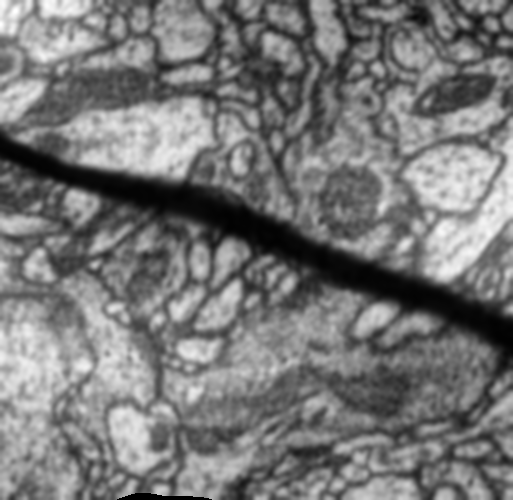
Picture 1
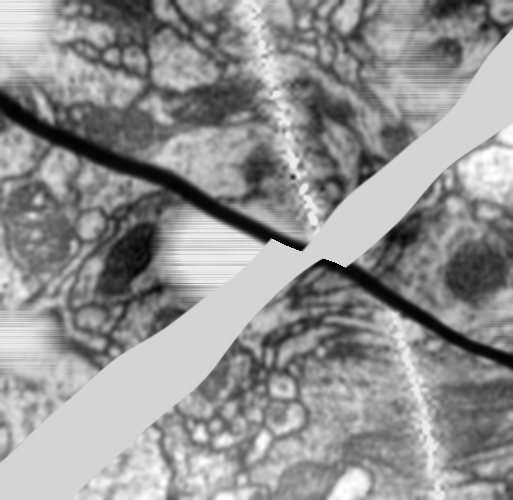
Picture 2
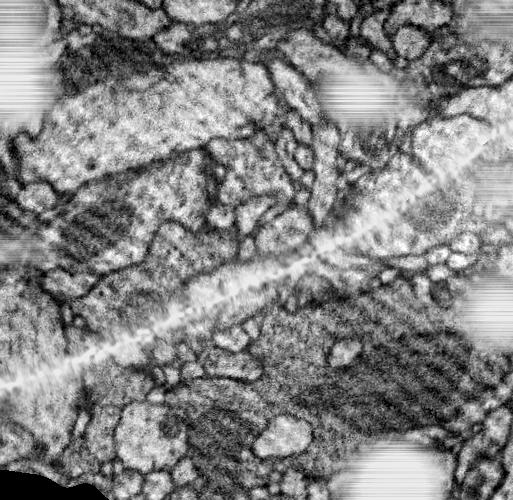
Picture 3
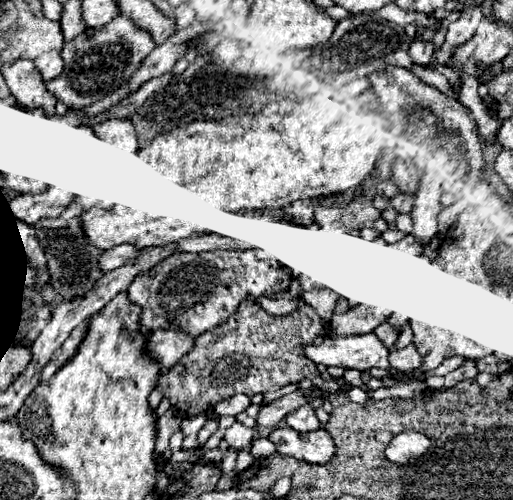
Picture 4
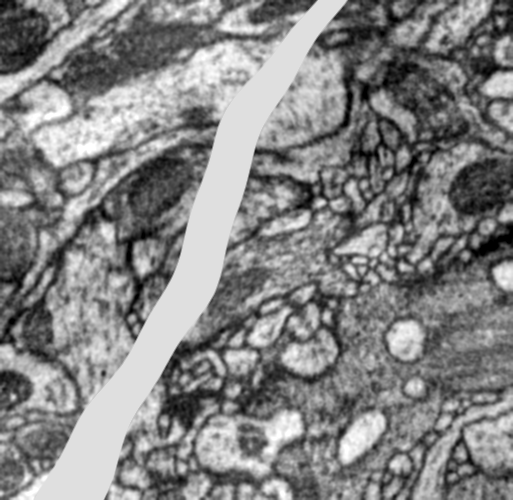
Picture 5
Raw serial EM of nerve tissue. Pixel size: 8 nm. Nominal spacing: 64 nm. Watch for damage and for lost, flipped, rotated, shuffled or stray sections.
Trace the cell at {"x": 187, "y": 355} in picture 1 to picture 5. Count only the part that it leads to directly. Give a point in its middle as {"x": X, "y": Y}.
{"x": 320, "y": 354}

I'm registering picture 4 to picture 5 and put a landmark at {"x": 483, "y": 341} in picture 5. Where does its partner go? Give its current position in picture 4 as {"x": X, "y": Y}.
{"x": 485, "y": 462}

